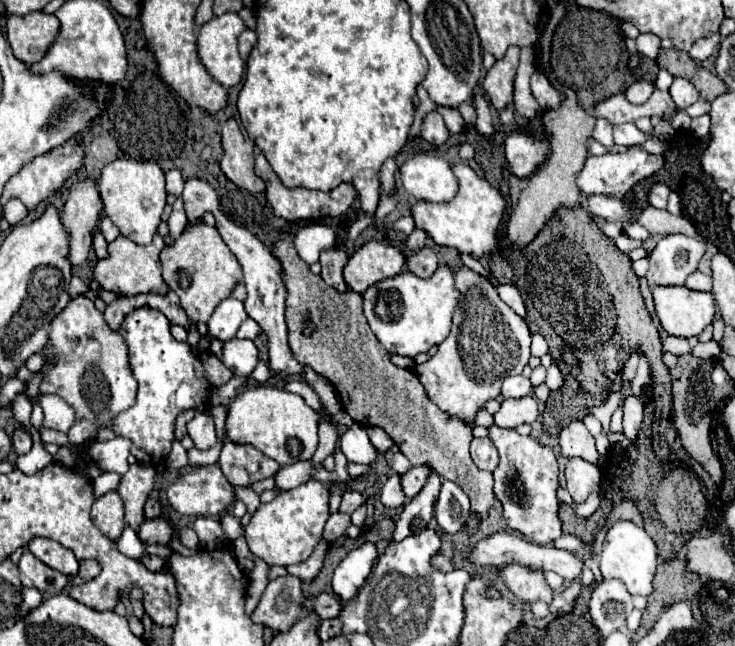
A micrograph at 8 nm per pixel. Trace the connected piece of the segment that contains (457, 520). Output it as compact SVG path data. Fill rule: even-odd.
M445 480L435 506L435 518L443 534L466 531L471 517L470 500L465 492L455 482Z

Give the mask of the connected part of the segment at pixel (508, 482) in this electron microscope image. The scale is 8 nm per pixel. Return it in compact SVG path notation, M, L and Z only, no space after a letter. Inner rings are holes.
M491 426L489 428L489 438L493 440L497 452L499 452L499 464L493 470L493 492L497 500L503 506L503 518L511 530L521 532L535 544L547 544L553 542L555 538L561 536L561 522L559 522L559 498L557 498L557 486L559 486L559 464L557 456L553 452L553 446L543 444L535 436L519 436L515 430L509 428L499 428Z

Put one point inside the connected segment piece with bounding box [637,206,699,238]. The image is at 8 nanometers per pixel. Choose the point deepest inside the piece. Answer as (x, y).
(660, 222)

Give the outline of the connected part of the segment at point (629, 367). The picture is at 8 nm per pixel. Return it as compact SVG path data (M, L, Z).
M631 352L631 356L627 358L627 362L623 364L623 370L621 370L621 388L627 386L633 378L635 378L635 372L637 372L637 364L639 364L639 352Z

